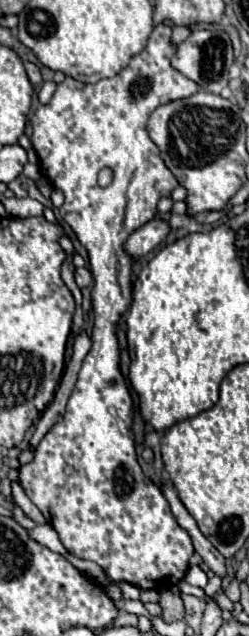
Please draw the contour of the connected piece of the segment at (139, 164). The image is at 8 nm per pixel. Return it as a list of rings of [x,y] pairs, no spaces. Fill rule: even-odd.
[[[159,23],[159,25],[155,25],[155,29],[153,29],[153,33],[151,33],[151,37],[149,37],[147,47],[145,47],[141,53],[137,53],[137,55],[131,59],[131,63],[129,63],[125,69],[121,69],[113,79],[101,79],[97,85],[87,85],[87,83],[81,83],[81,81],[75,81],[75,79],[67,77],[61,85],[57,85],[51,101],[49,101],[47,105],[41,105],[41,107],[35,111],[35,115],[31,117],[31,127],[33,127],[31,141],[33,141],[33,147],[35,147],[35,151],[37,151],[37,157],[41,159],[41,171],[43,171],[43,175],[49,179],[49,183],[51,183],[55,189],[61,189],[61,191],[63,191],[65,203],[63,203],[63,207],[61,207],[61,209],[63,209],[63,211],[61,211],[61,217],[63,217],[65,223],[71,225],[71,229],[75,231],[77,239],[79,239],[79,241],[85,245],[85,249],[89,251],[89,263],[91,263],[93,281],[95,281],[95,283],[93,283],[93,289],[91,289],[95,323],[93,323],[93,333],[91,333],[91,343],[93,343],[93,345],[91,345],[91,351],[87,353],[87,357],[83,359],[83,367],[81,367],[81,371],[79,371],[79,379],[77,379],[77,383],[75,383],[75,389],[73,389],[73,393],[71,393],[71,397],[69,397],[69,403],[67,403],[67,411],[65,411],[65,415],[63,415],[63,421],[57,423],[57,425],[43,437],[43,441],[39,443],[39,447],[37,447],[37,451],[35,451],[35,459],[33,459],[29,465],[25,465],[25,467],[19,469],[19,481],[21,481],[21,487],[25,489],[25,493],[29,495],[29,499],[39,507],[39,511],[43,513],[43,517],[47,519],[47,523],[49,523],[49,519],[51,519],[51,525],[53,525],[55,531],[59,533],[59,539],[61,539],[61,543],[65,545],[67,551],[71,551],[73,555],[77,555],[77,557],[81,557],[81,559],[89,559],[89,561],[99,563],[113,581],[127,581],[127,583],[131,583],[131,585],[135,585],[135,587],[139,587],[139,589],[155,589],[155,591],[171,589],[173,585],[177,585],[177,583],[185,577],[185,573],[187,573],[187,569],[189,569],[189,559],[191,559],[191,555],[195,553],[195,549],[193,549],[193,541],[191,541],[189,533],[185,533],[185,529],[181,529],[181,527],[177,525],[177,521],[175,521],[175,517],[173,517],[173,513],[171,513],[171,509],[169,509],[169,501],[165,499],[163,491],[161,491],[149,477],[143,475],[143,471],[141,471],[141,467],[139,467],[139,463],[137,463],[135,435],[133,435],[133,429],[131,429],[131,425],[133,425],[133,397],[131,397],[129,387],[127,387],[127,383],[125,383],[125,377],[121,375],[121,369],[119,369],[119,353],[121,353],[121,351],[119,351],[119,343],[117,343],[117,333],[115,333],[115,331],[117,331],[117,321],[119,321],[119,317],[129,309],[131,299],[133,299],[133,285],[131,285],[133,257],[123,249],[123,245],[125,245],[127,237],[129,237],[135,229],[139,229],[141,225],[145,225],[147,221],[151,221],[151,219],[157,215],[157,201],[159,201],[161,197],[169,197],[171,191],[179,185],[177,179],[173,177],[173,173],[171,173],[171,171],[167,169],[167,165],[161,161],[159,149],[157,149],[157,145],[151,141],[151,137],[149,137],[149,133],[147,133],[147,119],[149,119],[149,113],[153,113],[153,109],[157,109],[159,105],[165,105],[165,103],[169,103],[169,101],[179,101],[179,99],[191,97],[193,93],[199,91],[199,85],[197,85],[195,81],[189,81],[185,75],[181,75],[181,73],[177,73],[177,69],[173,69],[171,57],[173,57],[175,51],[177,51],[177,45],[171,41],[171,27],[165,25],[165,23]],[[105,167],[109,167],[109,169],[113,171],[113,181],[111,181],[109,187],[97,187],[97,175],[99,175],[99,171],[105,169]]]

